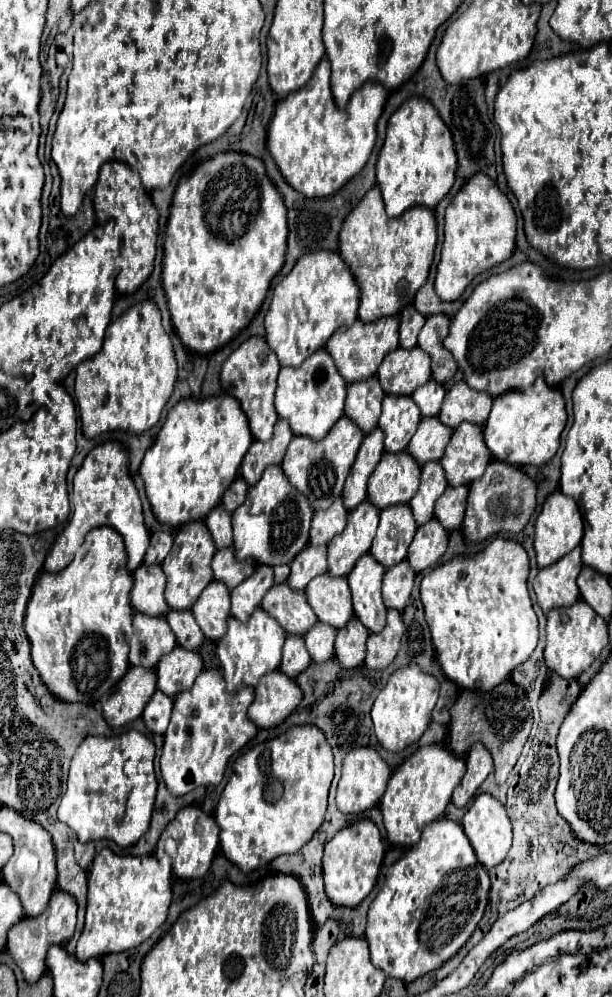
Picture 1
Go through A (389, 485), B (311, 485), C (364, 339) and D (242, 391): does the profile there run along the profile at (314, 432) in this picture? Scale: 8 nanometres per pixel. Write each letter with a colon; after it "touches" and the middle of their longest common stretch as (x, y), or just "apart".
A: apart
B: touches (323, 436)
C: touches (335, 366)
D: touches (275, 392)

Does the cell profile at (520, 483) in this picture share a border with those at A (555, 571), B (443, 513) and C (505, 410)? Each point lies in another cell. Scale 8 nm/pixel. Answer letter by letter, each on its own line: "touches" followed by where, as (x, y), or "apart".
A: apart
B: touches (465, 506)
C: touches (506, 462)

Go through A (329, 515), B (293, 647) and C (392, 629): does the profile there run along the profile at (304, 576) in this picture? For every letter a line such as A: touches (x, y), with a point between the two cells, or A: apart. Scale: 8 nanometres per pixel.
A: touches (317, 544)
B: apart
C: apart

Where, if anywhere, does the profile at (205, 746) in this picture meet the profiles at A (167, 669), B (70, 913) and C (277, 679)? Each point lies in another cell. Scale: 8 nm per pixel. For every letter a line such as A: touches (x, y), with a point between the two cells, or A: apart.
A: touches (190, 687)
B: apart
C: touches (248, 709)

